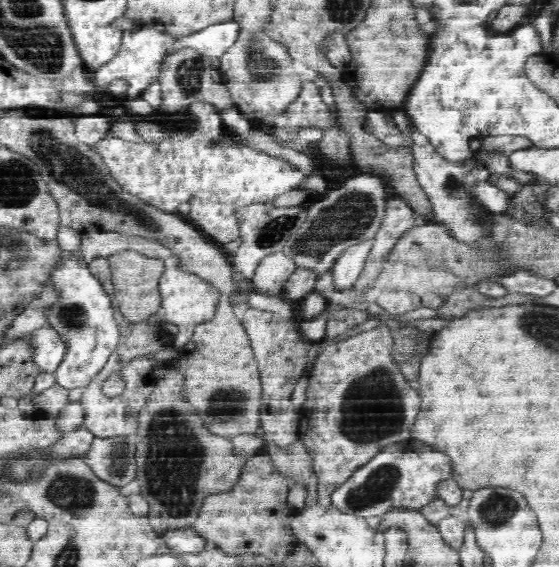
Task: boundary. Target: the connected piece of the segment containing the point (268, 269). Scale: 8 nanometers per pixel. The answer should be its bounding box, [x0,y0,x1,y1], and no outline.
[251,251,298,295]

